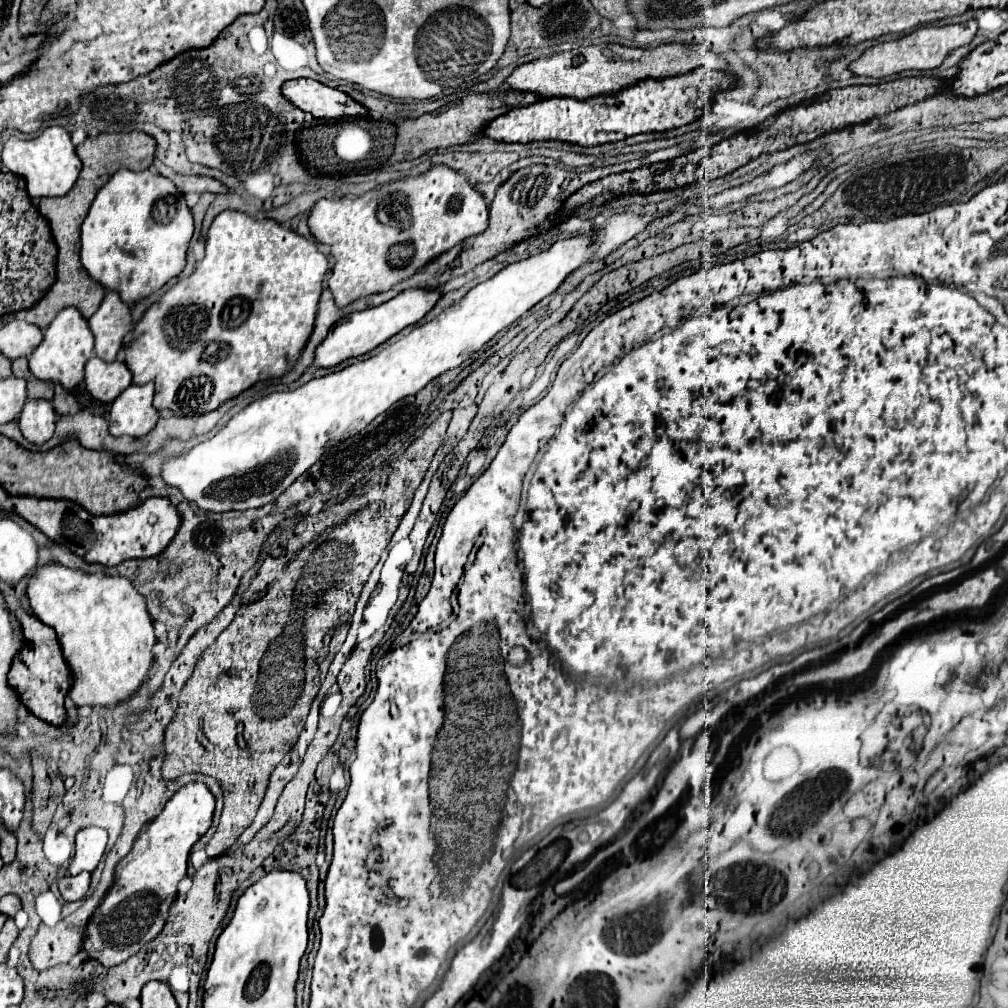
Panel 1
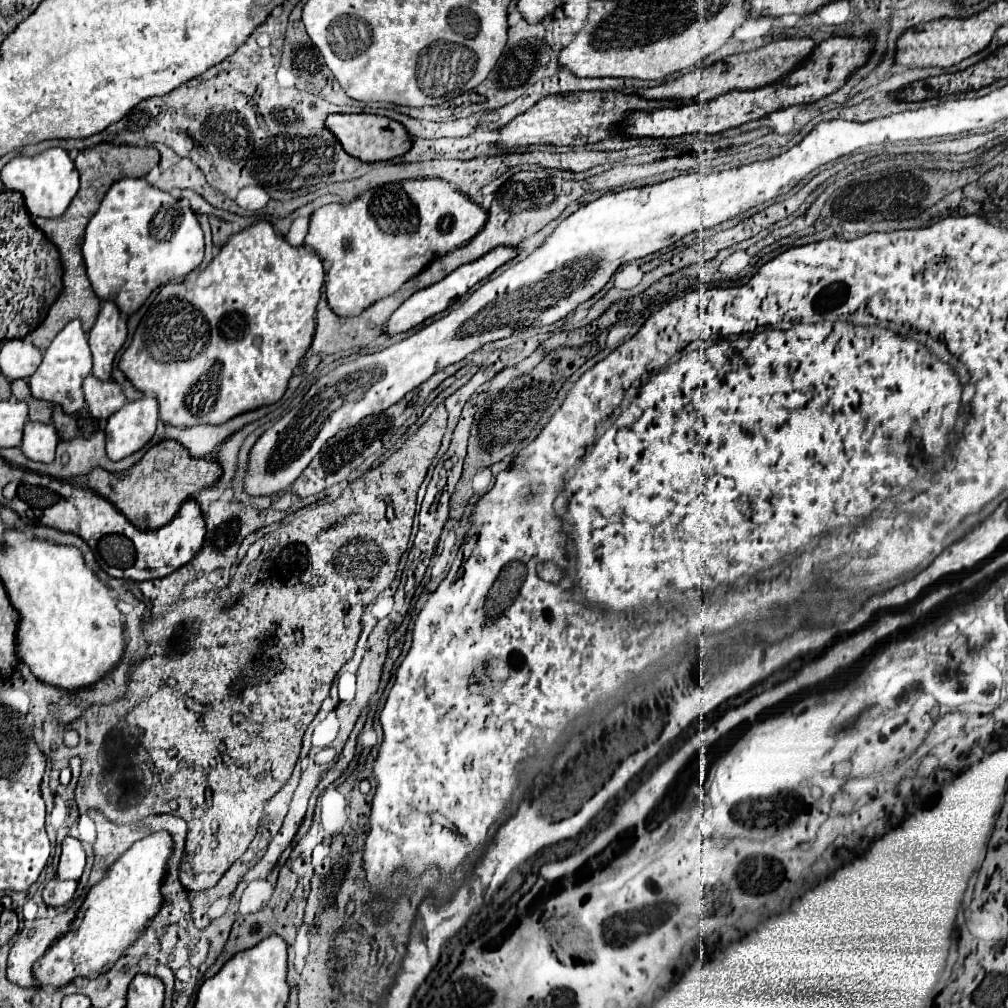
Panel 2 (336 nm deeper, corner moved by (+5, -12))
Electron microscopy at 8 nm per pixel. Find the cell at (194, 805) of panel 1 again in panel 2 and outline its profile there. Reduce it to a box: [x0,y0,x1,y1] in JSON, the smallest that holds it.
[33,830,173,988]

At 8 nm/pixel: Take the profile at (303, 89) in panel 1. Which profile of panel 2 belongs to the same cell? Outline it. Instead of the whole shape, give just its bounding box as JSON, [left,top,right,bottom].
[325,114,411,162]

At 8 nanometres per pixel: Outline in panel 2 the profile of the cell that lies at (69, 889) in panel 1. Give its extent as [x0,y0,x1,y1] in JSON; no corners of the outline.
[43,878,77,908]

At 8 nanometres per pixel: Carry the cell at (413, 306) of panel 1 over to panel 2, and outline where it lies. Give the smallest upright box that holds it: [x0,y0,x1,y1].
[381,248,517,336]

